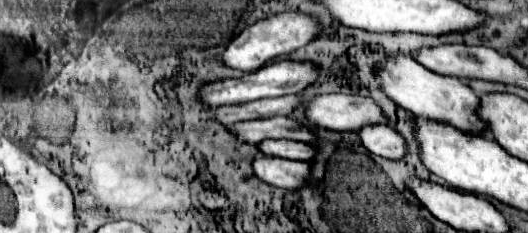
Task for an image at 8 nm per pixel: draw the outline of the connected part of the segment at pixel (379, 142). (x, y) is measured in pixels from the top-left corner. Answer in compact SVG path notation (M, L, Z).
M387 124L361 126L357 130L357 136L371 154L377 154L389 160L399 160L405 154L405 140Z

